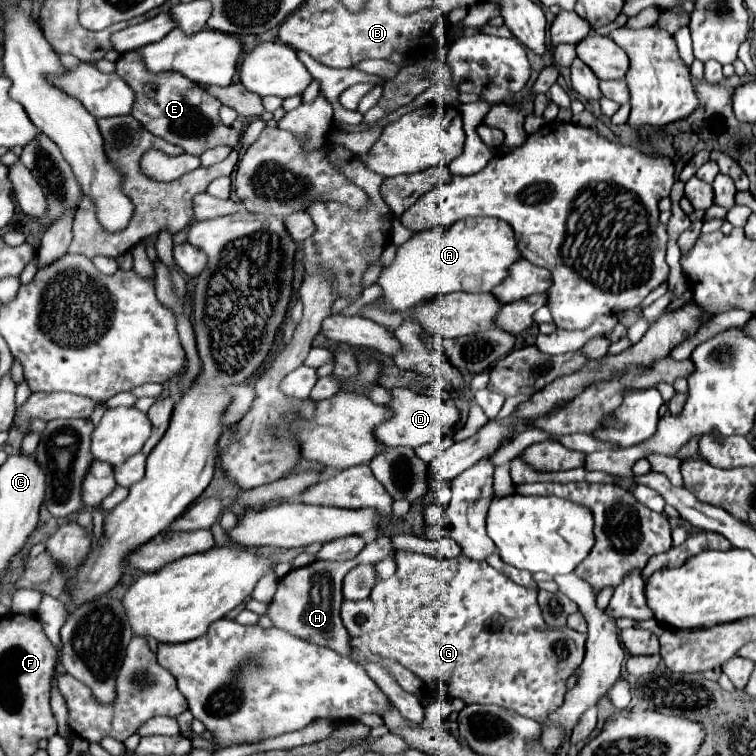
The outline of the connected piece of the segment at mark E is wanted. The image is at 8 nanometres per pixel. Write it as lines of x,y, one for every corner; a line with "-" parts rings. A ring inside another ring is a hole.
136,50
126,52
116,60
116,74
138,94
132,116
154,136
182,146
192,156
200,156
202,152
216,146
238,146
240,132
236,128
226,128
220,122
218,110
222,104
186,76
178,72
148,72
142,56

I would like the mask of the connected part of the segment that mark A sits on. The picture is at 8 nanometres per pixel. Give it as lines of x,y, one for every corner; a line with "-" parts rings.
466,218
452,224
446,234
438,234
436,228
414,234
398,248
394,262
382,270
378,284
382,286
382,296
396,312
410,312
412,308
430,302
432,298
452,292
490,292
508,276
508,268
520,258
522,252
516,248
514,230
508,222
500,218

